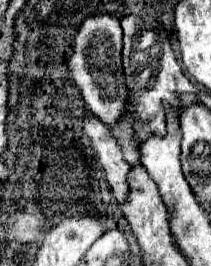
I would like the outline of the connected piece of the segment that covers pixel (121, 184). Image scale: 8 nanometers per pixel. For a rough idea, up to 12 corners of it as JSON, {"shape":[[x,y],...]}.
{"shape":[[87,112],[85,132],[95,146],[117,204],[127,202],[129,166],[107,134]]}

